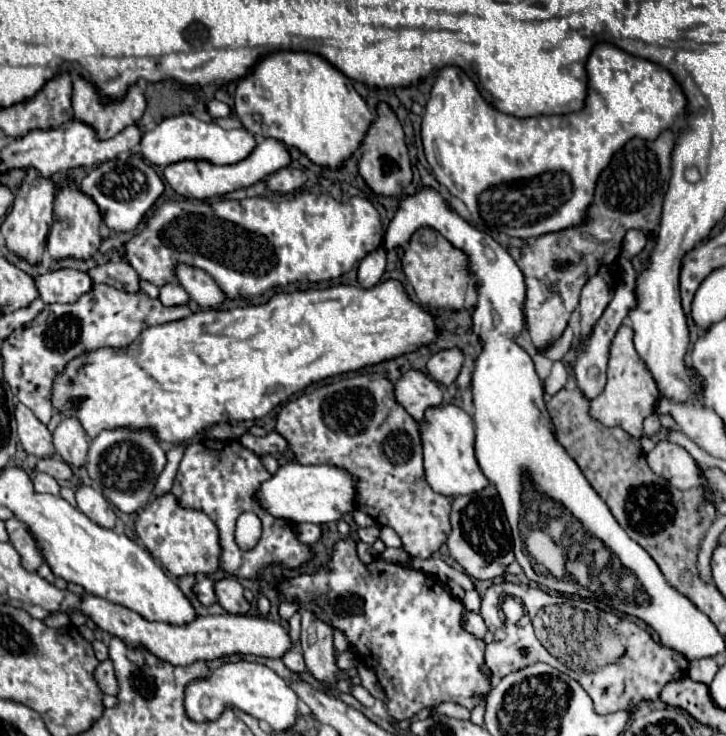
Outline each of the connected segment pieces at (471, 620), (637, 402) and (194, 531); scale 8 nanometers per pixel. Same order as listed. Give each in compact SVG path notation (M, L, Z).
M465 613L463 615L463 629L467 633L471 633L473 637L477 637L477 639L483 639L485 633L487 633L487 627L485 627L479 613Z
M621 325L613 343L611 343L611 359L607 369L607 385L605 391L589 403L589 415L603 423L605 427L621 427L631 437L643 437L643 419L655 411L655 405L661 397L653 375L647 371L643 359L637 355L633 347L633 329L629 325Z
M163 493L155 497L141 513L137 513L135 521L137 537L143 541L147 551L171 573L171 575L197 575L197 573L213 573L217 571L219 549L219 533L215 523L199 509L185 509L179 505L173 493Z

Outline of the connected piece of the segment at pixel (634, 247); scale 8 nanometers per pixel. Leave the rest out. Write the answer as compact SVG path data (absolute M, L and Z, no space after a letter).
M629 229L625 233L625 239L623 239L623 247L621 247L621 255L627 257L627 259L633 259L635 255L639 255L643 251L647 243L647 237L643 231L639 229Z

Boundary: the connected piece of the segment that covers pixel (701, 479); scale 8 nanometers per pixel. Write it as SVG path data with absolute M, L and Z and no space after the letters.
M659 441L647 453L649 467L665 477L677 489L691 489L705 483L705 475L699 463L689 455L689 451L681 445L671 445L669 441Z

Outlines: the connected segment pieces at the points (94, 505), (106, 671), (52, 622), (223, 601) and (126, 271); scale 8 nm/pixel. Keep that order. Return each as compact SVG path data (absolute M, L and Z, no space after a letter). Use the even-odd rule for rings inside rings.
M77 487L75 491L75 499L77 499L77 507L95 523L99 523L101 527L113 527L115 525L115 511L109 505L109 501L93 487Z
M109 659L101 661L93 675L95 675L95 681L97 681L99 689L105 695L117 695L117 679L113 677L113 663Z
M51 613L49 617L43 619L43 623L49 627L55 627L55 629L65 627L65 625L69 625L69 615L67 613Z
M235 577L217 579L217 581L213 583L213 589L215 589L217 603L219 603L227 613L241 615L241 613L245 613L245 611L251 607L251 605L245 601L245 597L243 597L243 587L241 587L241 583L239 583Z
M123 257L97 265L97 267L89 269L87 275L93 281L101 281L101 283L113 285L117 289L129 289L129 293L135 293L139 289L139 275Z

